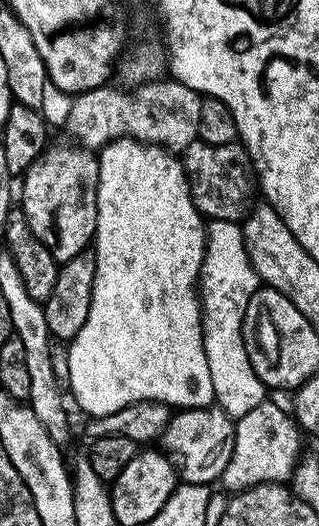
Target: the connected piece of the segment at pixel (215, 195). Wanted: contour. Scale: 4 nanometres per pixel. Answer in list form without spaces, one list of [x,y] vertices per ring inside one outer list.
[[[195,141],[183,152],[183,165],[189,181],[189,195],[202,216],[209,220],[244,223],[255,205],[253,197],[258,197],[259,182],[255,177],[253,161],[240,141],[218,146]]]

